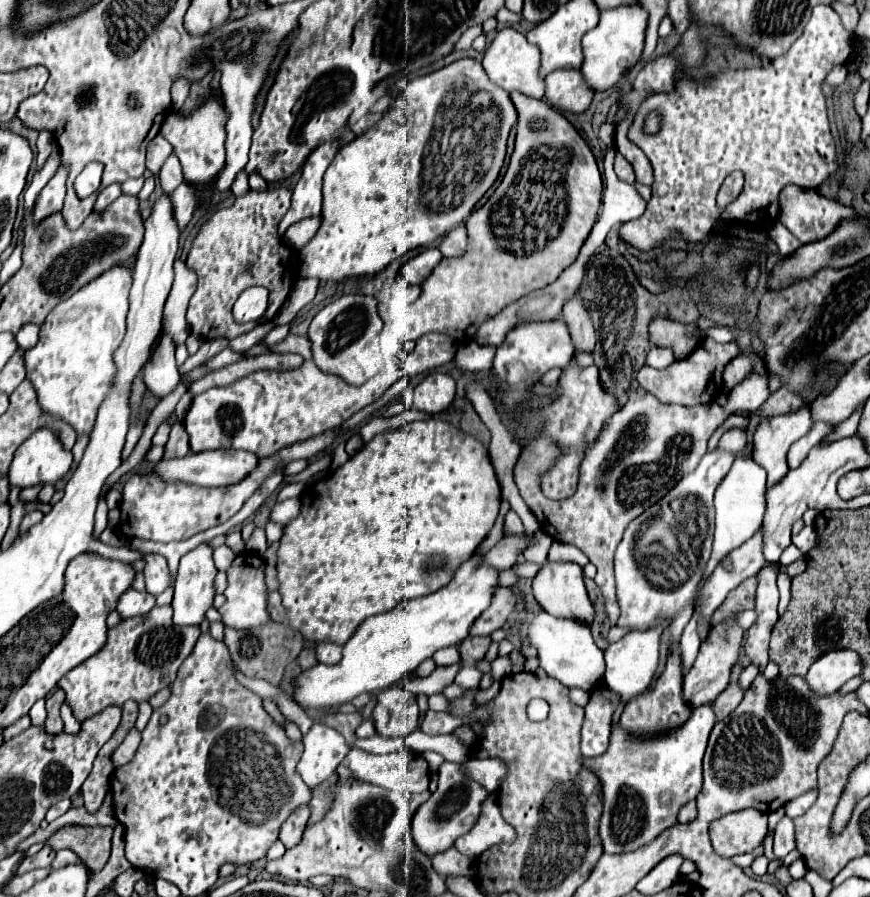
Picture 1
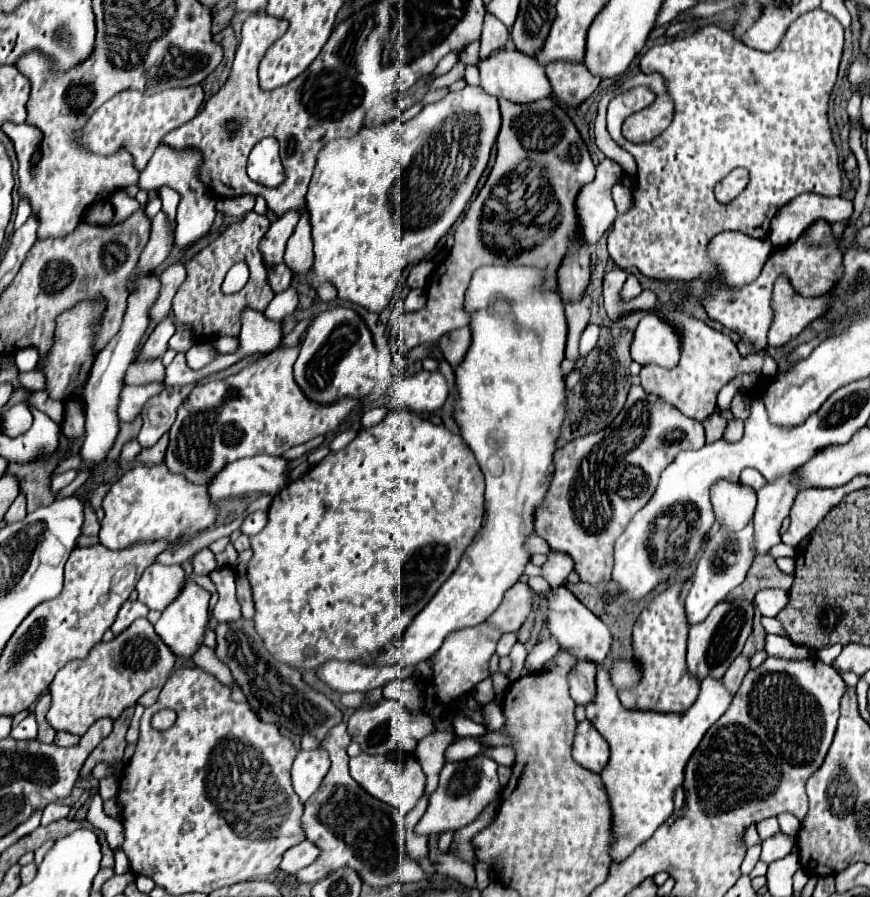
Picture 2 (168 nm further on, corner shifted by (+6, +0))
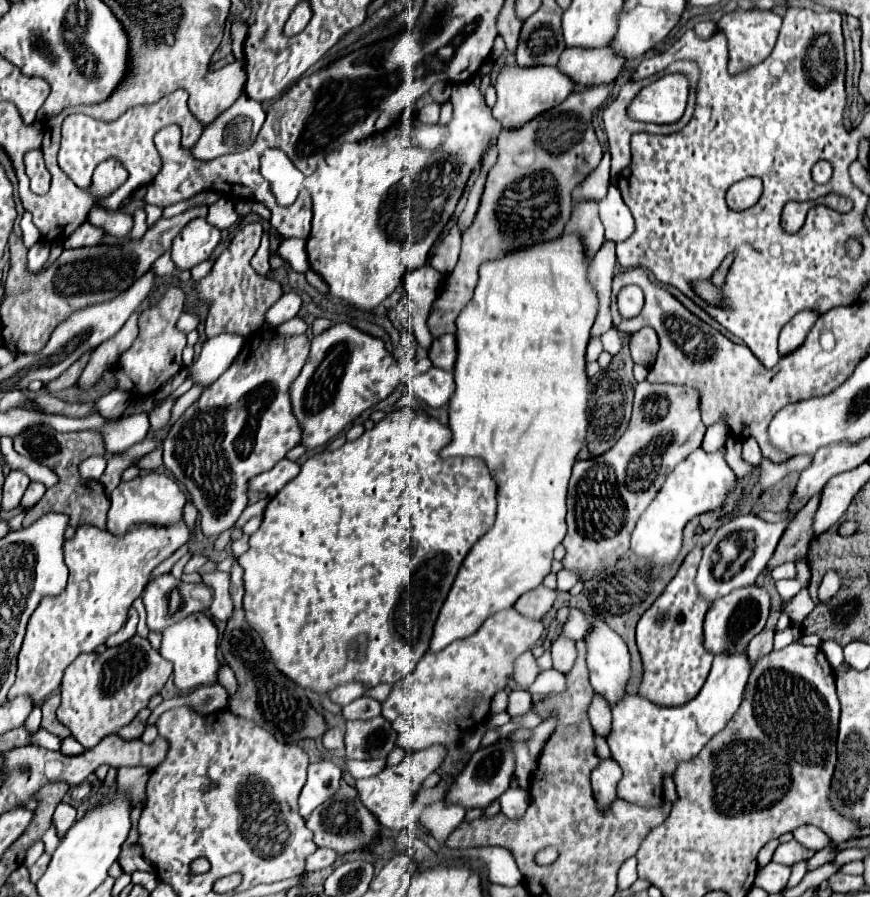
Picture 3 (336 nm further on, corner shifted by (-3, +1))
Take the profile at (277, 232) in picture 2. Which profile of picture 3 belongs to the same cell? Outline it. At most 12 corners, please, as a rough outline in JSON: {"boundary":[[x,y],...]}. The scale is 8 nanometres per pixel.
{"boundary":[[283,240],[277,254],[295,272],[307,272],[305,240]]}

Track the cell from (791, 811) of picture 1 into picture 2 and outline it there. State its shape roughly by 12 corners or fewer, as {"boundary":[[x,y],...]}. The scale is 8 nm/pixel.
{"boundary":[[778,815],[780,829],[796,837],[800,821],[794,815]]}

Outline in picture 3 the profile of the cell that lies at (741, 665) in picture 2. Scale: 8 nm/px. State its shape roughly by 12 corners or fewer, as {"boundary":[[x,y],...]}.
{"boundary":[[763,630],[749,646],[749,660],[757,658],[773,650],[775,630]]}

